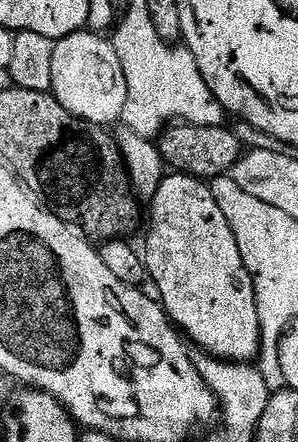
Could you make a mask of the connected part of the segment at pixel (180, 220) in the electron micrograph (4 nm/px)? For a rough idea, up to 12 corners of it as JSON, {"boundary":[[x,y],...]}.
{"boundary":[[210,186],[150,196],[145,262],[208,356],[258,360],[255,279]]}

